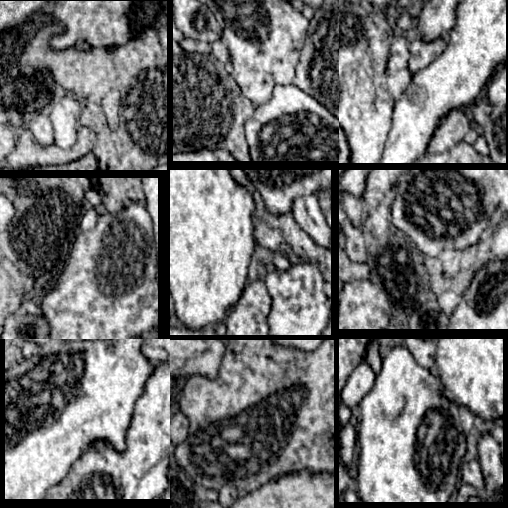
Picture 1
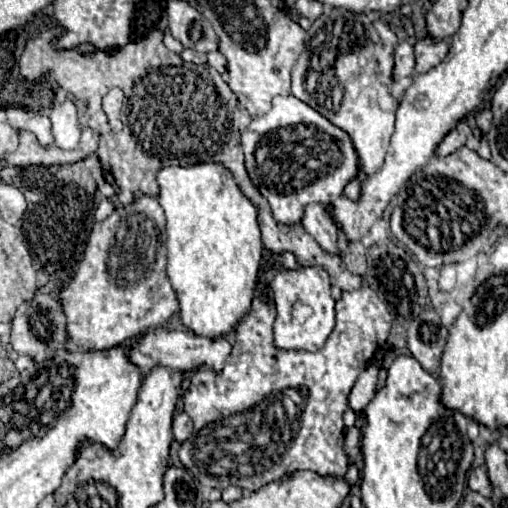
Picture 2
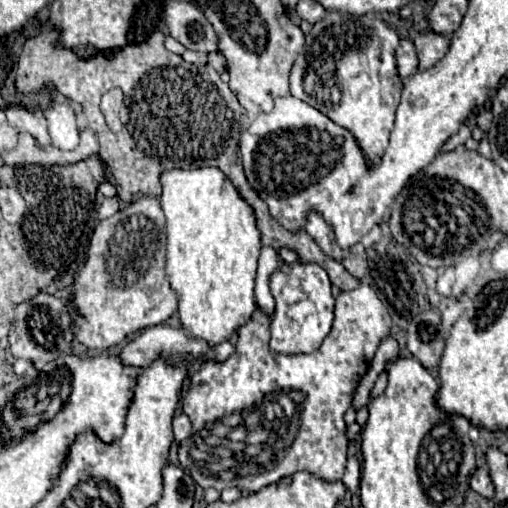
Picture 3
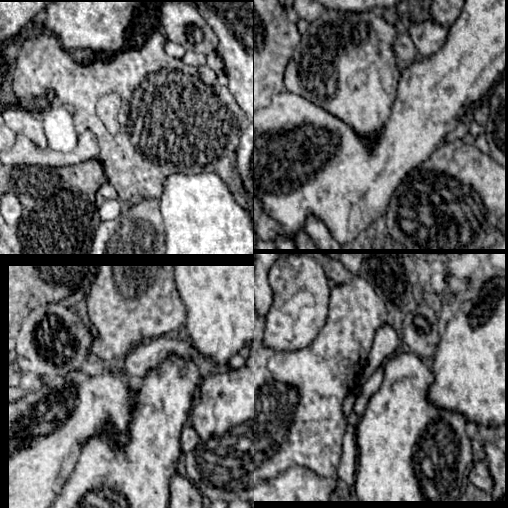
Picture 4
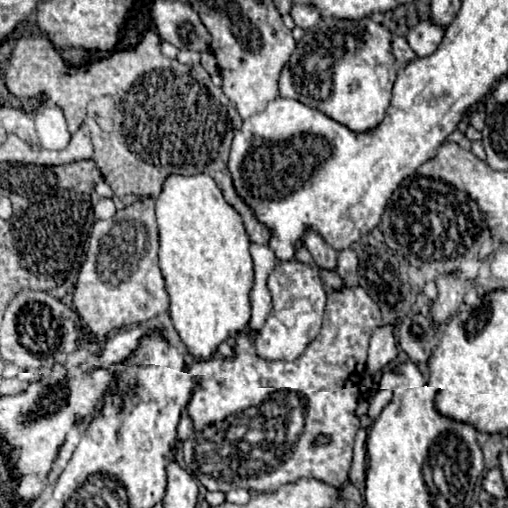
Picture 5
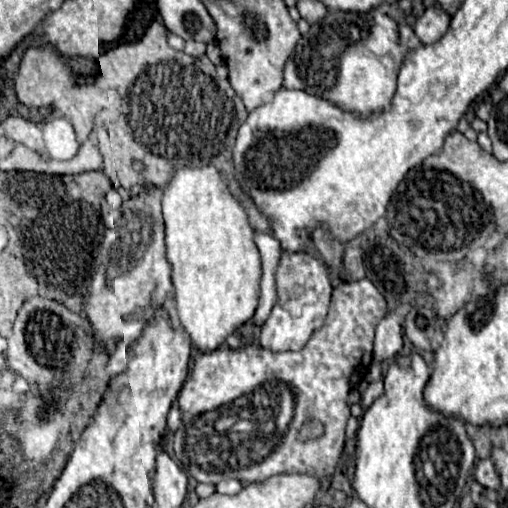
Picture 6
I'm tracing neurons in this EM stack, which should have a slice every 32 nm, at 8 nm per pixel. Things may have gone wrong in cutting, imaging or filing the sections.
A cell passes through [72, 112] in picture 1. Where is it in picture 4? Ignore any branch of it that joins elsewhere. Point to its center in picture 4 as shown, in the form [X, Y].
[60, 132]

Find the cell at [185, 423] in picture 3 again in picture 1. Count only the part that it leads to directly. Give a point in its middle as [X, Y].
[179, 428]

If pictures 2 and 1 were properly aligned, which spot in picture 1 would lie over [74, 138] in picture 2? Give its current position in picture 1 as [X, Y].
[71, 138]

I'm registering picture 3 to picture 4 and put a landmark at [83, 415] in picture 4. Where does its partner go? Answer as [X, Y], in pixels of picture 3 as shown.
[74, 404]

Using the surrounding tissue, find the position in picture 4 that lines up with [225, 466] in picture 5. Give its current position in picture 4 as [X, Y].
[226, 477]

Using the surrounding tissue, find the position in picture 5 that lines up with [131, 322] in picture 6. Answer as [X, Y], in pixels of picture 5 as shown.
[125, 331]

